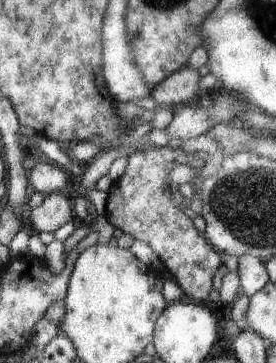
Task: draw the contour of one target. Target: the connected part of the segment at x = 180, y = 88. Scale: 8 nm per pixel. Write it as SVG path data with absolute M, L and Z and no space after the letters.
M186 67L165 78L158 86L155 86L150 96L153 97L157 107L164 104L174 107L181 102L195 103L203 95L199 88L199 80L203 70L195 70Z

